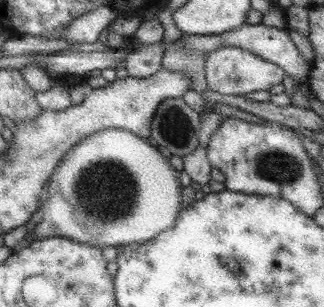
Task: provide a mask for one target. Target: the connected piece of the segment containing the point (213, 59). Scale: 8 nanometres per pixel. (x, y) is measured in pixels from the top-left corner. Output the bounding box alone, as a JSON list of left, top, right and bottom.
[206,47,285,97]

